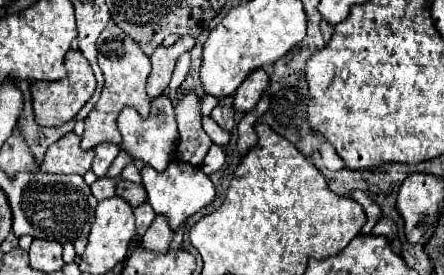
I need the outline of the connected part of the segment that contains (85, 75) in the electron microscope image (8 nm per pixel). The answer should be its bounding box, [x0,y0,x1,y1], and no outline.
[32,50,96,126]

